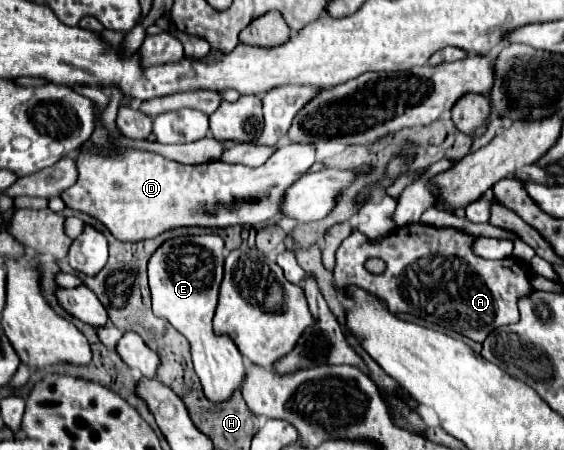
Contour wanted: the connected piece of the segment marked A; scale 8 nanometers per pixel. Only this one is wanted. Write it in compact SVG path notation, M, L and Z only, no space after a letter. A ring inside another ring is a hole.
M407 224L373 242L355 228L337 252L335 290L343 294L347 286L363 288L383 300L391 314L413 314L429 324L445 326L475 342L483 342L495 328L519 322L519 300L531 296L535 288L525 262L513 256L503 260L479 258L473 252L475 240L477 236L459 228ZM369 258L381 258L387 264L385 272L367 272L365 262Z

